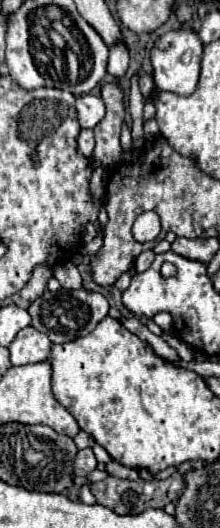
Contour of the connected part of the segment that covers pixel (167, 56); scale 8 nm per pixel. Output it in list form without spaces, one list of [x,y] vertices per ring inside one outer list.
[[[175,28],[159,36],[151,48],[151,64],[153,64],[153,80],[159,90],[175,92],[179,96],[189,96],[197,88],[199,70],[201,70],[201,54],[203,42],[197,30],[191,28]]]

